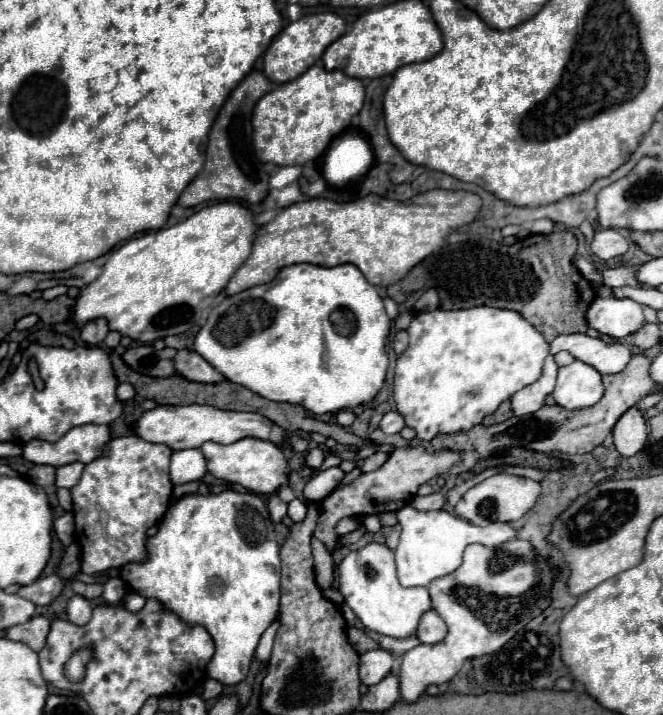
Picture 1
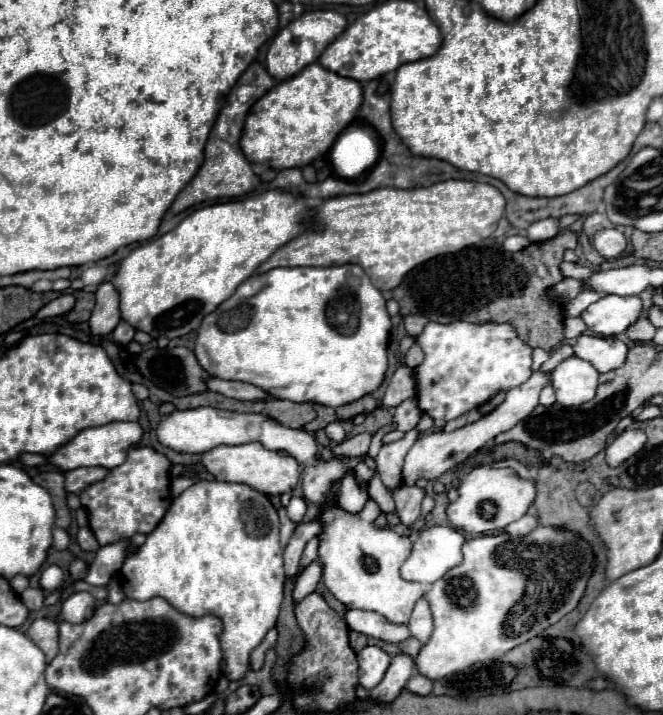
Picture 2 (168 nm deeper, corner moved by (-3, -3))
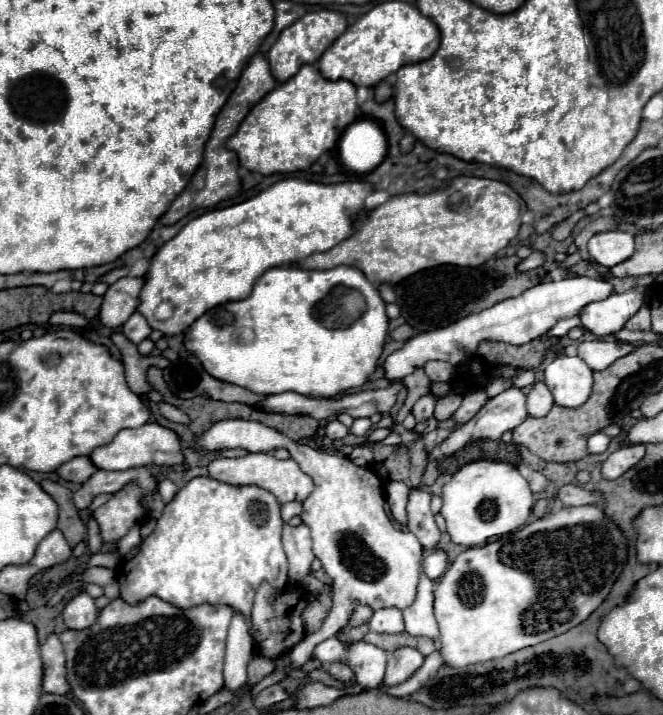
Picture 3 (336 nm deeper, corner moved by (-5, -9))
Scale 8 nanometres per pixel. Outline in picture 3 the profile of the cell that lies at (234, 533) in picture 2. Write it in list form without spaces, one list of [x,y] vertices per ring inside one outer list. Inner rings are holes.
[[[198,476],[198,478],[192,478],[186,486],[182,486],[174,498],[164,506],[164,512],[162,516],[156,520],[156,526],[154,526],[154,532],[142,540],[140,544],[140,550],[138,554],[132,558],[132,560],[126,560],[120,564],[120,568],[116,570],[116,578],[118,578],[118,584],[120,584],[120,598],[126,600],[128,604],[138,604],[140,600],[146,600],[148,596],[158,596],[170,604],[176,604],[178,608],[192,608],[196,604],[228,604],[232,606],[234,610],[238,610],[240,614],[246,616],[246,620],[250,622],[250,610],[252,610],[252,604],[254,604],[254,596],[256,596],[256,588],[266,580],[270,582],[276,590],[282,590],[286,580],[288,580],[288,562],[286,562],[286,554],[284,554],[284,548],[282,548],[282,518],[280,518],[280,504],[276,500],[276,496],[260,486],[232,486],[232,484],[224,484],[216,478],[210,478],[210,476]]]

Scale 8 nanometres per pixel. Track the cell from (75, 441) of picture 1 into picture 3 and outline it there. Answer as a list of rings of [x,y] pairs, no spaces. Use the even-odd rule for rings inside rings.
[[[148,422],[134,430],[120,430],[110,444],[96,448],[90,454],[90,458],[100,470],[130,470],[130,468],[150,466],[150,464],[176,466],[184,462],[184,454],[180,450],[182,450],[182,442],[174,430],[164,428],[156,422]]]

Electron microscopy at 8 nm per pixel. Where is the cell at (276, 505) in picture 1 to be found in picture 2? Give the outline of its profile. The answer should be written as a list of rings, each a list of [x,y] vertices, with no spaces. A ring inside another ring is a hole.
[[[284,506],[278,508],[278,516],[280,516],[280,544],[286,546],[292,530],[296,528],[296,522],[292,522],[292,520],[286,516],[286,508],[284,508]]]

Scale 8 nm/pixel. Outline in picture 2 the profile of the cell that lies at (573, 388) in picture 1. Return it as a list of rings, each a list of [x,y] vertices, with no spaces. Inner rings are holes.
[[[578,356],[564,360],[552,372],[556,402],[562,406],[580,406],[590,402],[596,396],[598,376],[598,370]]]

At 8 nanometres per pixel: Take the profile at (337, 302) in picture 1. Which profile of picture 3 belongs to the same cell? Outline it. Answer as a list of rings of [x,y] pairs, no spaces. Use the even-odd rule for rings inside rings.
[[[278,266],[278,268],[270,268],[254,284],[254,290],[248,298],[236,300],[236,302],[226,302],[222,306],[216,306],[212,310],[204,312],[184,332],[184,346],[192,354],[196,354],[196,358],[202,362],[204,370],[210,376],[216,376],[218,380],[224,380],[224,382],[230,382],[230,384],[240,384],[242,388],[248,388],[252,392],[280,394],[280,392],[290,390],[290,392],[300,392],[304,396],[336,396],[336,392],[344,392],[348,388],[358,388],[368,380],[370,372],[374,372],[374,368],[378,364],[378,358],[382,354],[386,334],[388,334],[388,316],[386,316],[386,310],[384,310],[384,302],[358,268],[354,268],[354,266],[336,266],[336,268],[330,268],[330,270],[304,270],[304,268],[298,268],[298,266]]]

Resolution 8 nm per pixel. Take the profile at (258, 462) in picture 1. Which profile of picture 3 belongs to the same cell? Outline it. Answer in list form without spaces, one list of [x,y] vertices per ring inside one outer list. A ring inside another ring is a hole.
[[[256,452],[256,454],[246,454],[246,456],[240,456],[240,458],[214,458],[210,464],[208,464],[208,472],[212,478],[220,480],[220,482],[226,482],[226,484],[236,484],[236,486],[244,486],[244,484],[254,484],[254,486],[260,486],[268,492],[272,492],[280,504],[286,504],[286,502],[292,502],[292,500],[298,500],[298,502],[304,502],[310,492],[314,490],[314,482],[312,478],[302,472],[302,468],[298,466],[296,460],[288,458],[288,460],[278,460],[274,458],[272,454],[266,454],[266,452]]]

